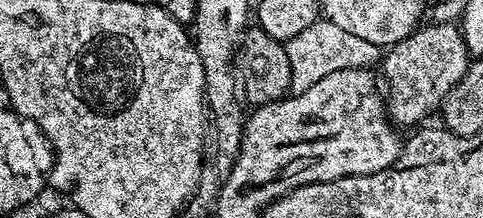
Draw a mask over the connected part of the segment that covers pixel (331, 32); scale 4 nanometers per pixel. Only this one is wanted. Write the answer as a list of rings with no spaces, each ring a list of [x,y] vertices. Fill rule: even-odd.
[[[324,17],[315,21],[312,26],[305,27],[293,39],[284,42],[284,49],[289,58],[290,90],[294,94],[307,91],[318,80],[323,79],[326,75],[331,75],[333,71],[370,68],[381,57],[379,45],[366,42],[365,39],[342,30],[337,24],[329,23]]]

